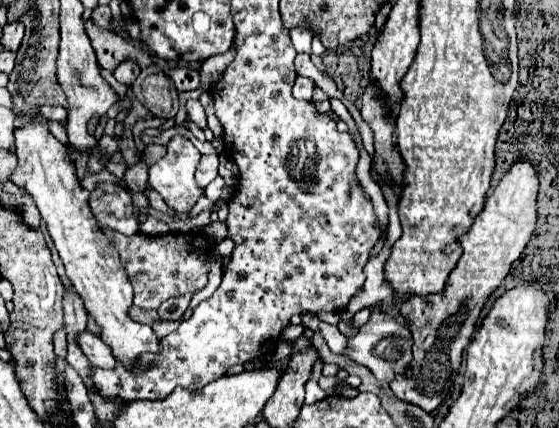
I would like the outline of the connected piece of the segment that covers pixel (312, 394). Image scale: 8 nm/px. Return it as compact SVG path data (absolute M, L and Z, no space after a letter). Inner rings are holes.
M317 359L313 365L313 371L311 371L311 378L305 384L305 404L315 404L327 396L327 393L318 385L321 369L323 369L323 359Z

